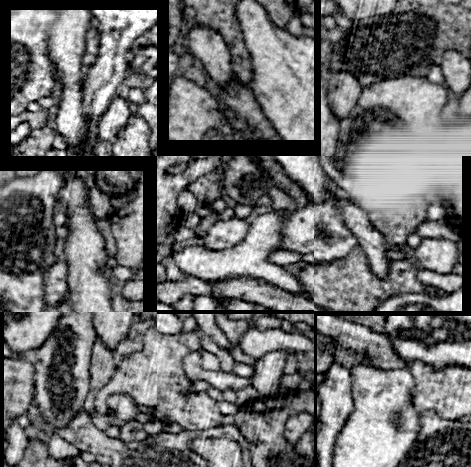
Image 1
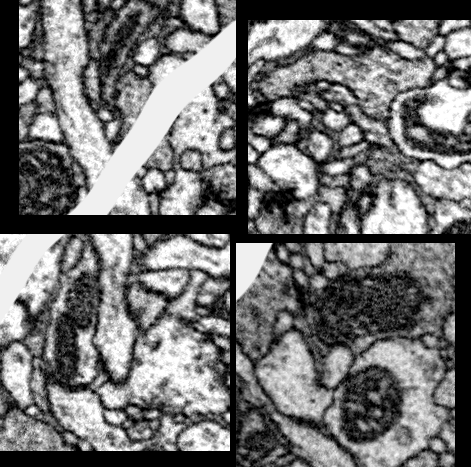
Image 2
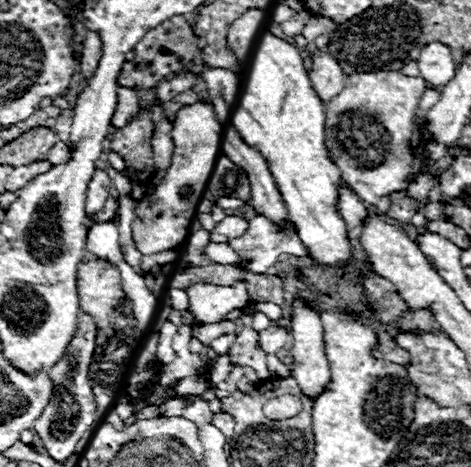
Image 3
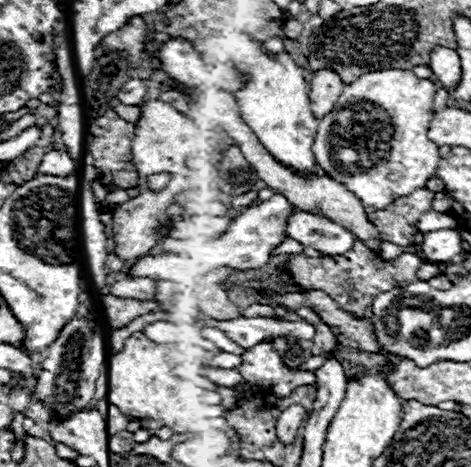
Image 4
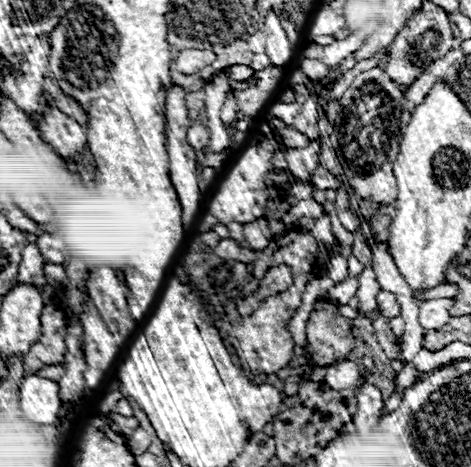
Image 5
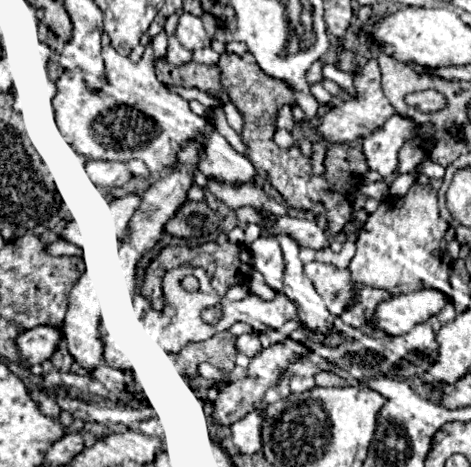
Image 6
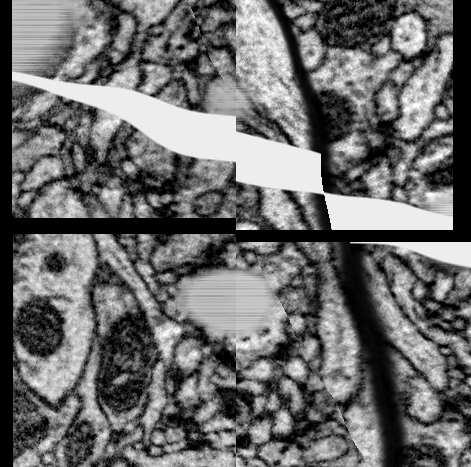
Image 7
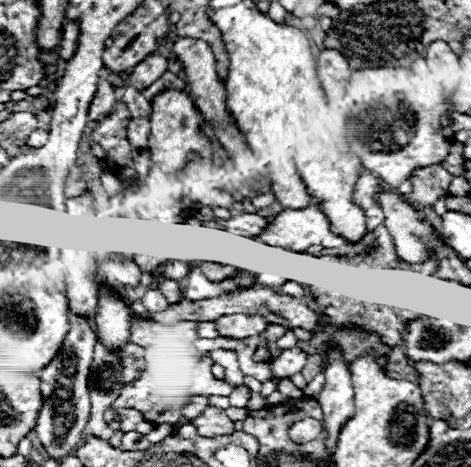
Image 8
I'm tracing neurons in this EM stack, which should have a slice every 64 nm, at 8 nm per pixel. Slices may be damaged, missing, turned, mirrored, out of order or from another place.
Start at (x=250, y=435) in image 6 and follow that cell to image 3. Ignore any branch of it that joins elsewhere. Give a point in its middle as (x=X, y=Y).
(x=61, y=154)

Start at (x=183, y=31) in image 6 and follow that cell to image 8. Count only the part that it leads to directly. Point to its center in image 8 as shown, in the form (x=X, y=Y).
(x=466, y=235)

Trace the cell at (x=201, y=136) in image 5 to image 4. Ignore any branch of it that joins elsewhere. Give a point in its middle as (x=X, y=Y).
(x=263, y=368)

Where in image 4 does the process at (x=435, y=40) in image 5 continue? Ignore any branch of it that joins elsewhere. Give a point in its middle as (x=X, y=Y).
(x=66, y=379)

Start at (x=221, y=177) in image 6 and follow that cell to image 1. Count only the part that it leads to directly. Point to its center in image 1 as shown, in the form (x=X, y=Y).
(x=249, y=259)

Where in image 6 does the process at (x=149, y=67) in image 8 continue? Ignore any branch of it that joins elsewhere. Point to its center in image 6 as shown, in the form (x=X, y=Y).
(x=112, y=379)

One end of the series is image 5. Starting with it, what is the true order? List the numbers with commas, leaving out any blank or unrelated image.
5, 7, 3, 8, 1, 4, 2, 6

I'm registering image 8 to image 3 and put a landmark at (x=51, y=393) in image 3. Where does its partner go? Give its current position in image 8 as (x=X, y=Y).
(x=48, y=404)

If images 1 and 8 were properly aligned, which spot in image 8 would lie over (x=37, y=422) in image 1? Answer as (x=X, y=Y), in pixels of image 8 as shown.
(x=39, y=438)

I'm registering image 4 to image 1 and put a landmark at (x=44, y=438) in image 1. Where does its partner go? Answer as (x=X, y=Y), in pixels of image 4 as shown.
(x=46, y=446)

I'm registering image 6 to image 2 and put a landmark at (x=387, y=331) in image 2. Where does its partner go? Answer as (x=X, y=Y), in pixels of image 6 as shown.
(x=25, y=147)

